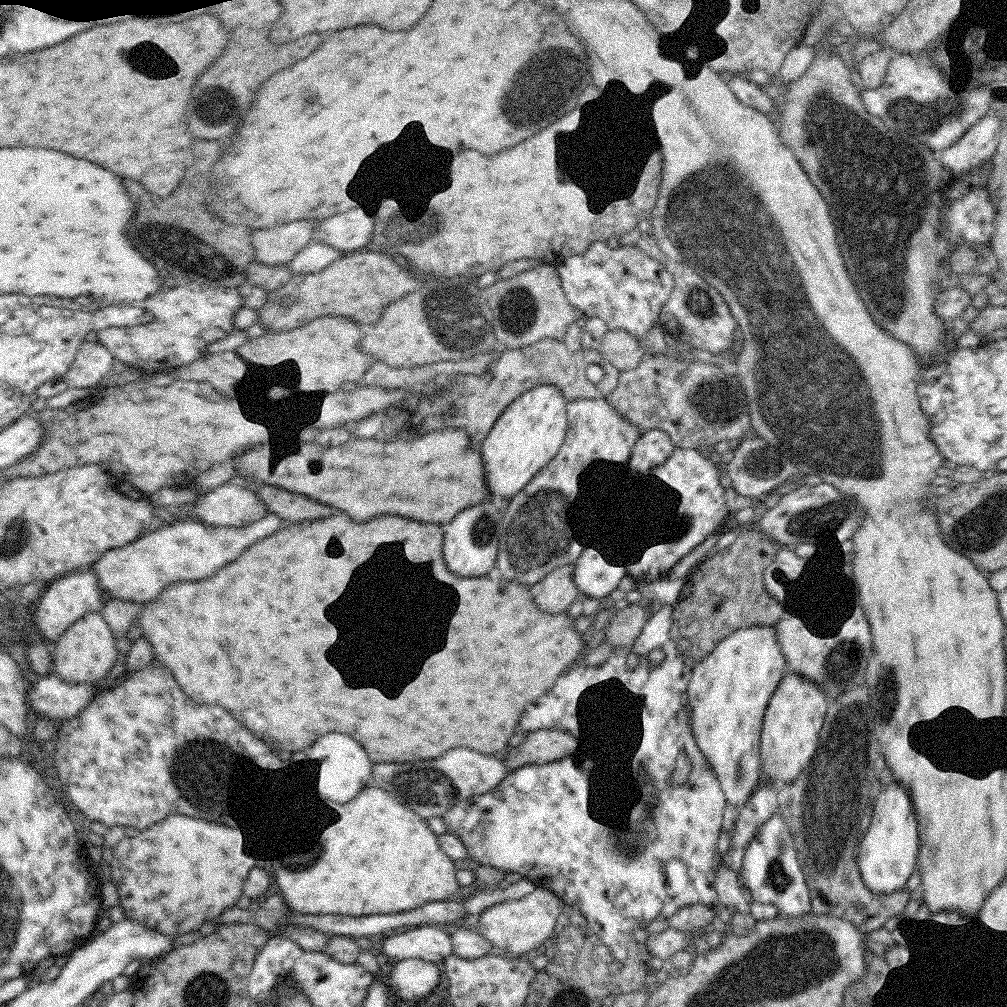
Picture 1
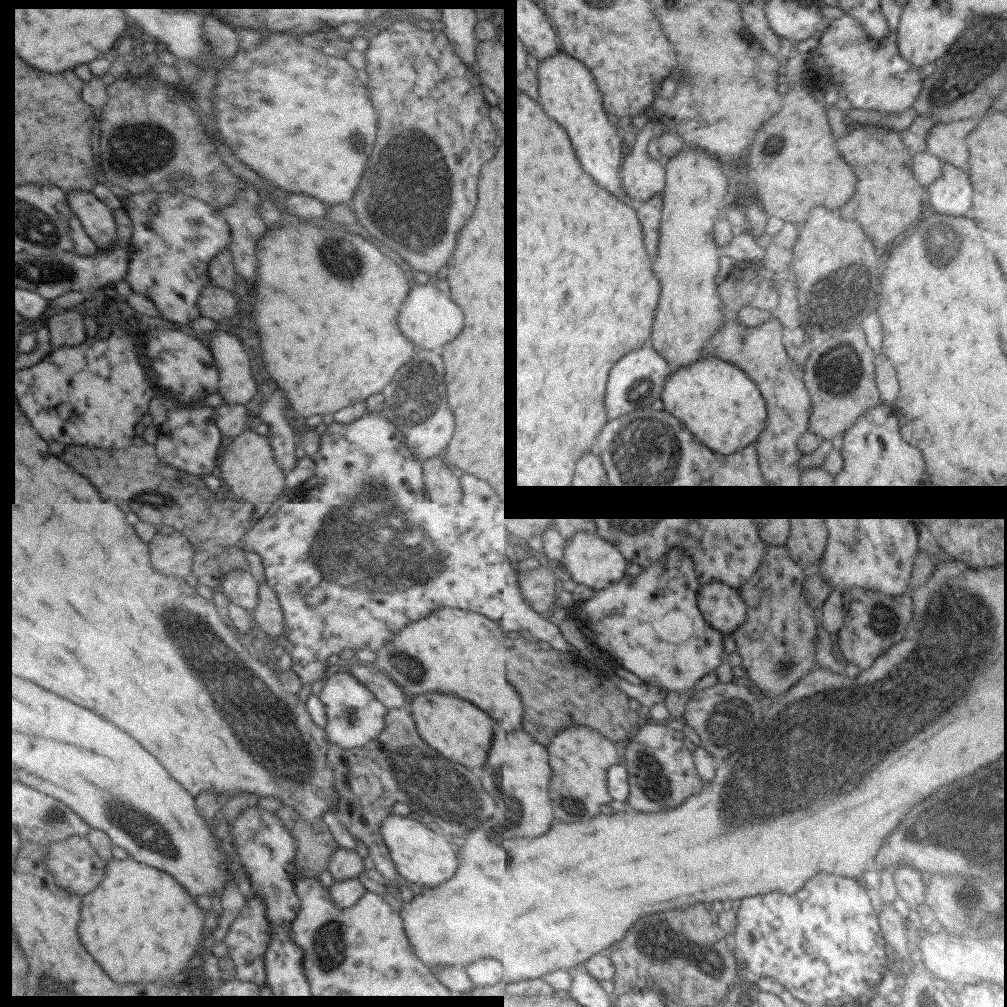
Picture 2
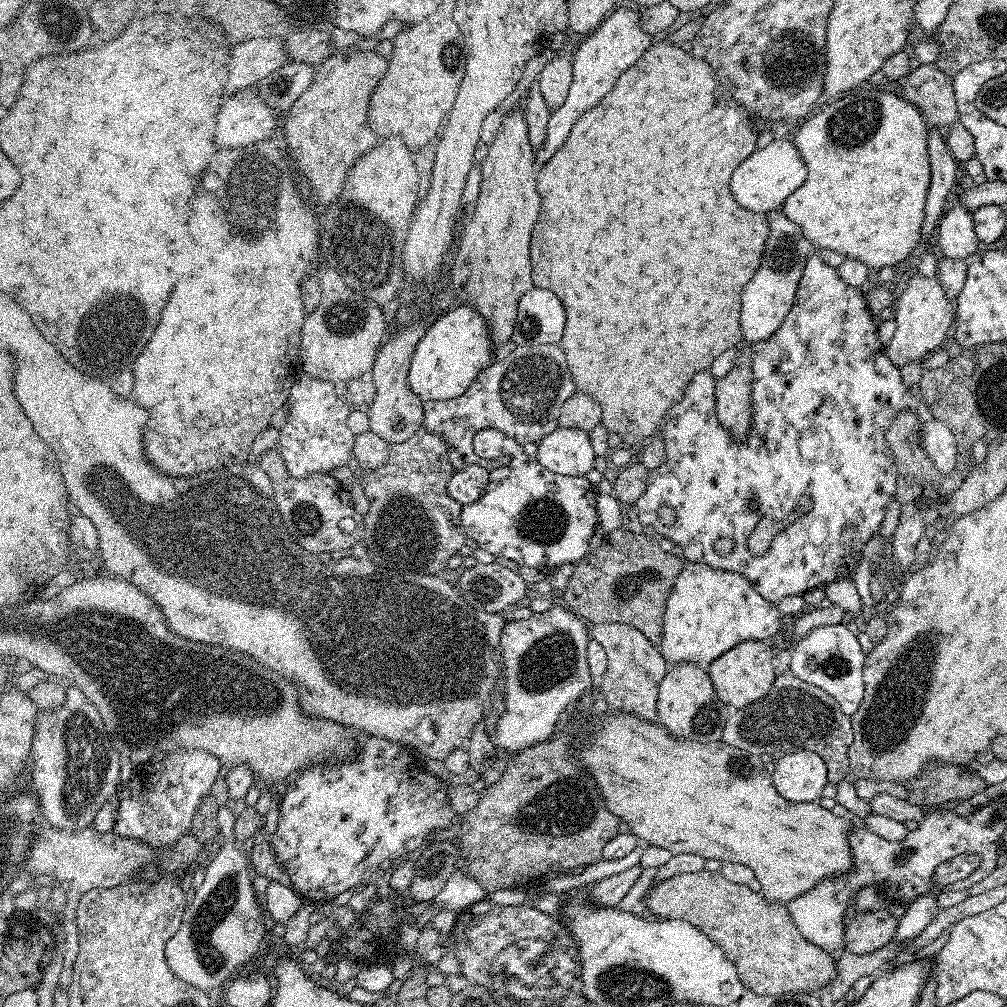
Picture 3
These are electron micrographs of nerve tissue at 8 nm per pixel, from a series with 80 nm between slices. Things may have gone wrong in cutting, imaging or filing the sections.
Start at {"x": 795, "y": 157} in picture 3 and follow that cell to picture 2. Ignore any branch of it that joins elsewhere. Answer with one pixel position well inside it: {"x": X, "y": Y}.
{"x": 431, "y": 321}

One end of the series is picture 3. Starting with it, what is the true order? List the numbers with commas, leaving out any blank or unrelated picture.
3, 1, 2

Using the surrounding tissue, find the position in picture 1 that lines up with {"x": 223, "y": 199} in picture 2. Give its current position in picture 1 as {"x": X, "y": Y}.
{"x": 256, "y": 938}

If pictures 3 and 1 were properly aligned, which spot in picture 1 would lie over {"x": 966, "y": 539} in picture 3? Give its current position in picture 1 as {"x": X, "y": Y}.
{"x": 670, "y": 994}

